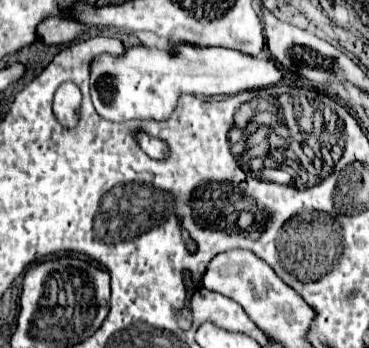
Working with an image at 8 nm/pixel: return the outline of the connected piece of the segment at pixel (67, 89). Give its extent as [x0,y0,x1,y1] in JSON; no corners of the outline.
[57,83,81,125]

